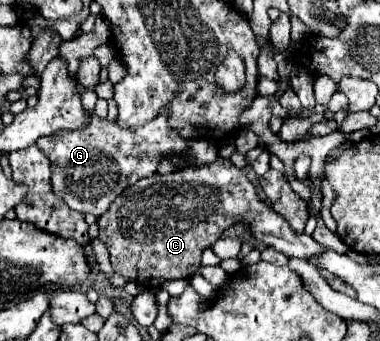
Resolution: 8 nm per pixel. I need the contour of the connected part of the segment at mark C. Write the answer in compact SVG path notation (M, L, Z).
M222 155L206 167L174 169L166 175L140 179L134 187L122 191L110 205L110 211L102 215L98 237L108 247L114 275L122 275L146 291L154 291L166 281L192 279L200 267L202 251L238 219L250 223L252 235L262 245L270 245L288 257L310 259L328 251L326 245L314 241L310 235L294 233L272 207L258 199L244 171L222 159Z

